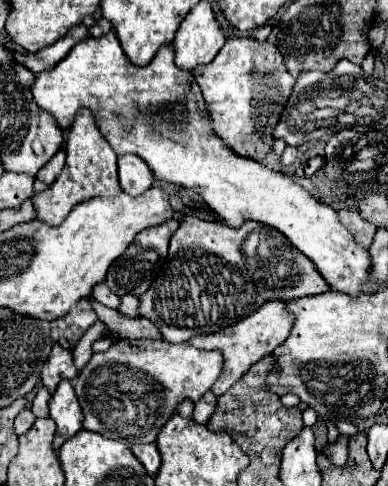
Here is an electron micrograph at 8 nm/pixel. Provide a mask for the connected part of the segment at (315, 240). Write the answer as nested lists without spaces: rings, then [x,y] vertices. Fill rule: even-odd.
[[[113,30],[101,38],[89,38],[85,42],[79,42],[79,46],[73,46],[73,50],[53,70],[37,74],[33,96],[43,110],[55,116],[61,128],[71,126],[79,108],[89,108],[99,124],[101,134],[119,156],[137,154],[147,162],[157,180],[195,190],[207,202],[207,206],[231,228],[239,228],[245,220],[257,220],[261,224],[277,228],[299,252],[303,252],[317,266],[319,274],[325,278],[331,290],[339,290],[351,298],[359,298],[361,294],[365,294],[363,286],[371,282],[369,250],[363,250],[363,246],[355,242],[353,234],[339,222],[339,216],[331,206],[317,202],[297,180],[287,174],[269,170],[267,166],[251,158],[235,154],[211,130],[211,114],[203,102],[199,84],[195,84],[193,72],[179,70],[175,66],[173,44],[161,46],[147,66],[137,68],[129,62]]]

